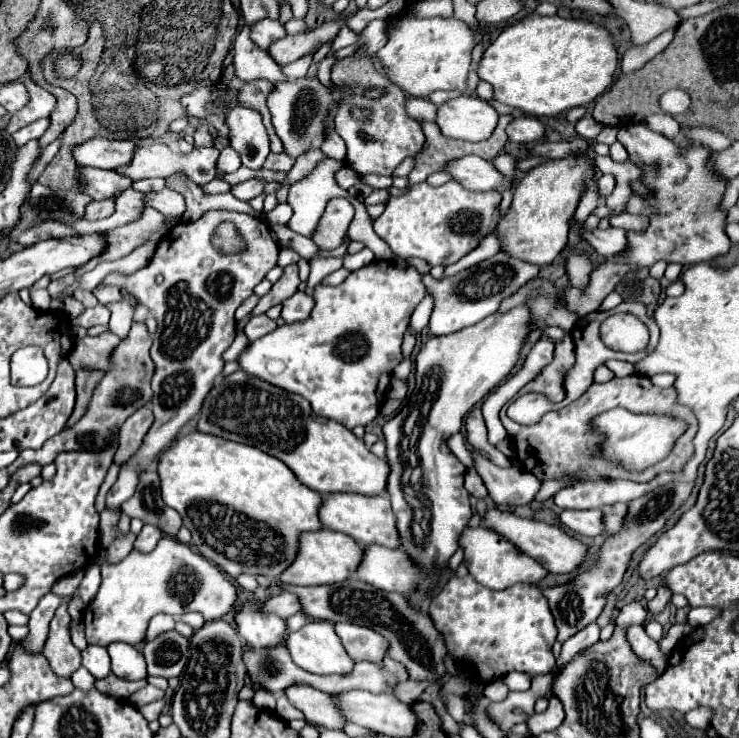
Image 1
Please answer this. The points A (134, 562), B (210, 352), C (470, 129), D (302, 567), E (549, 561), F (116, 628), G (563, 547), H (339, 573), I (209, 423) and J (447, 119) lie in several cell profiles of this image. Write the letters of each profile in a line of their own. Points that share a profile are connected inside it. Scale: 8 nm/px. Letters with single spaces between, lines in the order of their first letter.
A F
B
C J
D H
E G
I

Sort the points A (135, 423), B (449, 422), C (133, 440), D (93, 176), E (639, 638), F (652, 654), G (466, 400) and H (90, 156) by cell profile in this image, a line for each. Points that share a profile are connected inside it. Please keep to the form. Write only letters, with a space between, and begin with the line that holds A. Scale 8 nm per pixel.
A C
B G
D
E F
H

